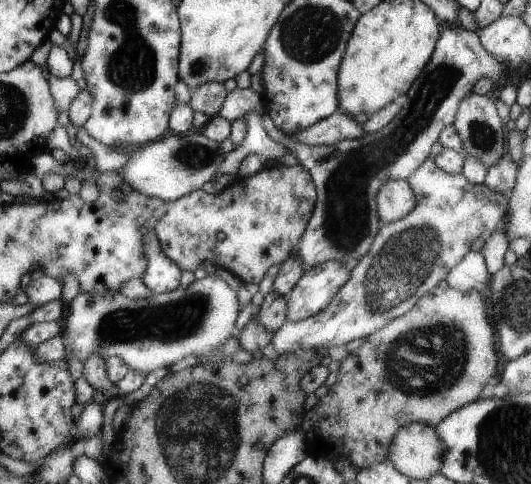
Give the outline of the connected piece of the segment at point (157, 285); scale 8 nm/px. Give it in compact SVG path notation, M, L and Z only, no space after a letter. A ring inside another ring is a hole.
M150 234L144 242L148 264L145 264L146 270L140 280L154 294L173 292L181 286L182 271L164 255L160 247L156 234Z

